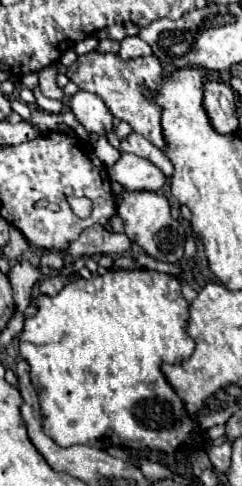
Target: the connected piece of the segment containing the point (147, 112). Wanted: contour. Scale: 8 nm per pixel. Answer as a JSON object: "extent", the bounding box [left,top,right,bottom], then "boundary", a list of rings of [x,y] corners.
{"extent":[67,52,167,150],"boundary":[[[89,52],[79,56],[67,70],[67,76],[71,82],[75,82],[81,90],[97,94],[105,106],[111,110],[111,114],[119,120],[125,120],[131,124],[131,128],[139,134],[143,134],[151,144],[155,144],[159,150],[165,150],[167,142],[163,136],[161,128],[161,112],[159,104],[155,100],[147,98],[147,90],[157,92],[163,84],[165,70],[161,62],[151,54],[145,58],[133,58],[133,60],[123,60],[119,54],[113,52]]]}

